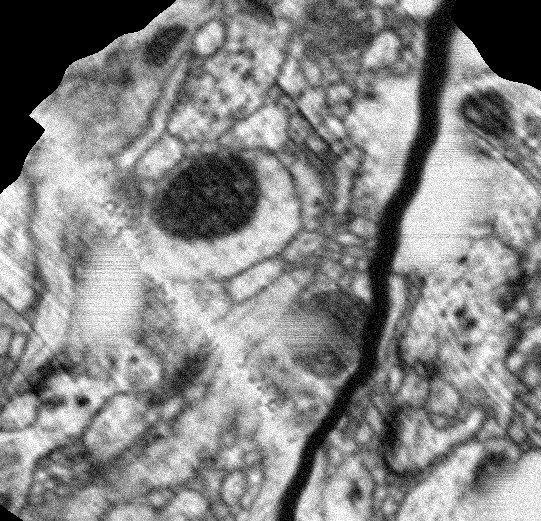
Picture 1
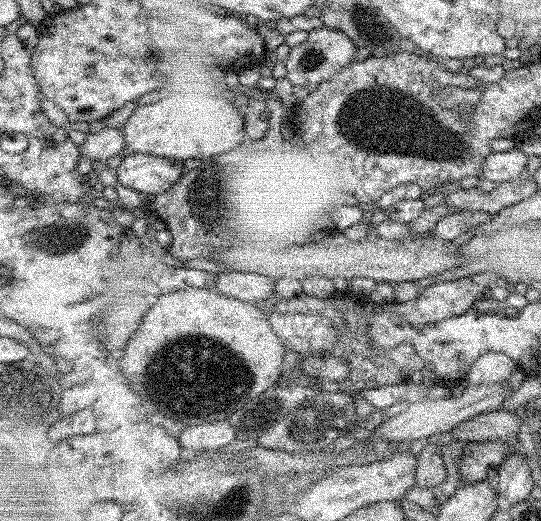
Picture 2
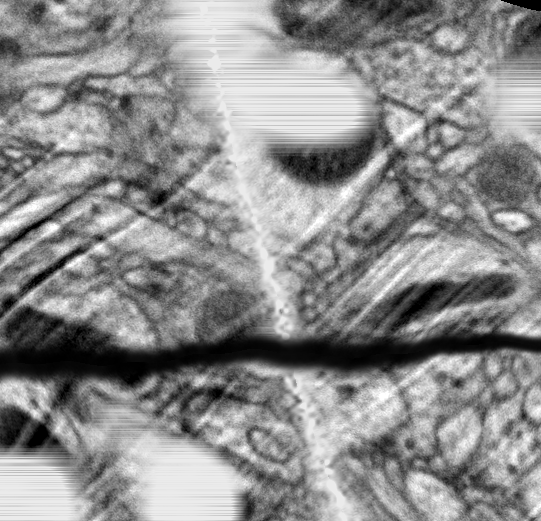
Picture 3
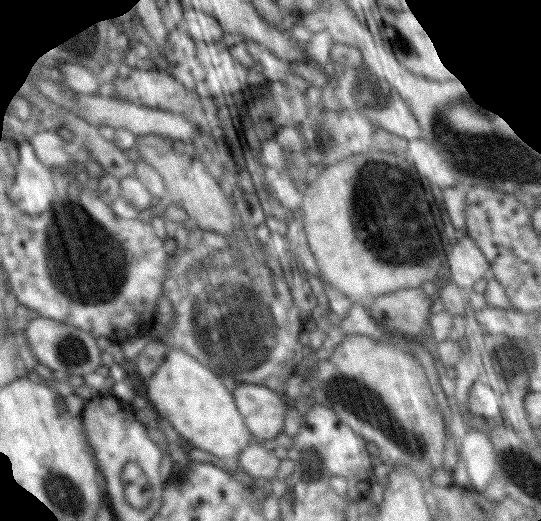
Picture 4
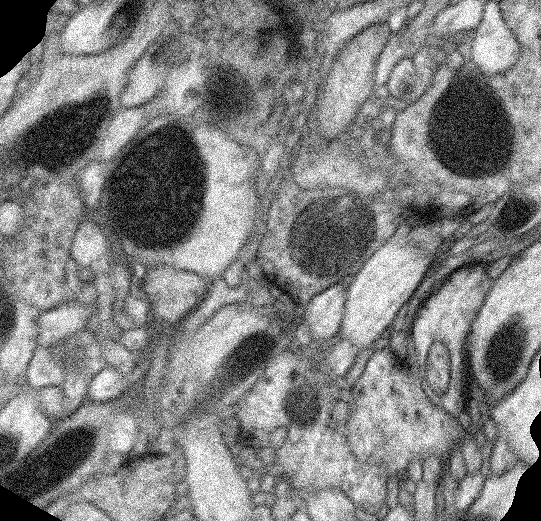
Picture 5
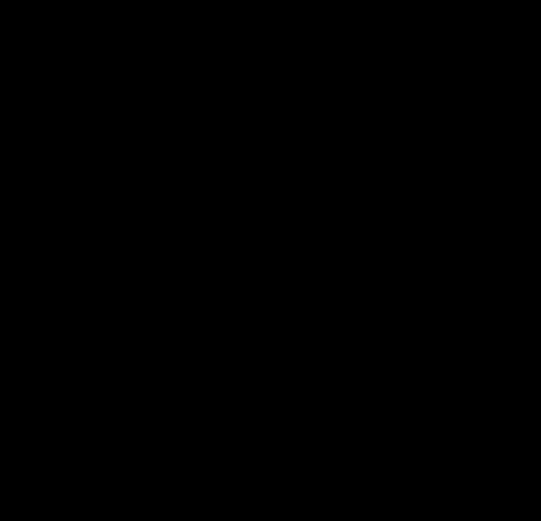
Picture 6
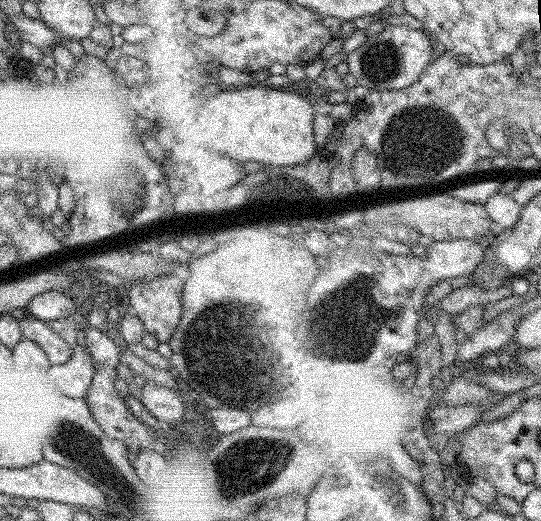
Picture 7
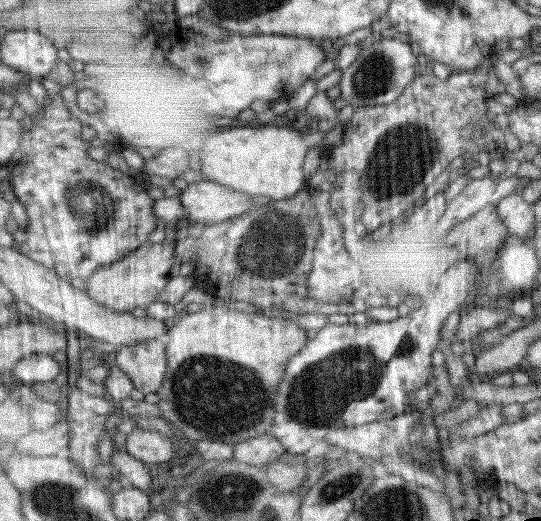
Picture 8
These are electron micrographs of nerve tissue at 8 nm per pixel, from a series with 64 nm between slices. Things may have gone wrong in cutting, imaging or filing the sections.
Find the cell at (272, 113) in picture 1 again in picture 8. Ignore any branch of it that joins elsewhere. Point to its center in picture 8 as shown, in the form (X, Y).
(153, 448)

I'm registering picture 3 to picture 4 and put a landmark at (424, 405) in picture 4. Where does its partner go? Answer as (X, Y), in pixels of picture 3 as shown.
(467, 259)

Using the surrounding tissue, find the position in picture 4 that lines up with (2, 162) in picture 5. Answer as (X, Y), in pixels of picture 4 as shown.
(540, 172)

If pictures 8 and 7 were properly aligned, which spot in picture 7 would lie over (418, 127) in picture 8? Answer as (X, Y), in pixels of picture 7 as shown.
(437, 117)

